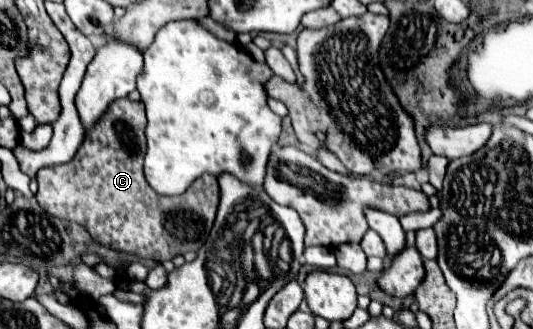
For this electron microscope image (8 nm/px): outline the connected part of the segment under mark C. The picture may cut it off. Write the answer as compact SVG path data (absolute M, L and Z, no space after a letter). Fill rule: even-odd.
M127 97L113 101L103 113L103 117L91 129L87 129L83 145L69 163L43 167L37 171L39 191L35 197L43 211L59 219L83 225L91 233L91 237L95 237L95 241L99 241L101 245L163 263L167 259L173 259L175 255L183 255L187 251L199 251L199 247L205 243L219 207L219 185L217 177L203 175L183 195L165 197L155 193L141 169L145 151L145 125L147 119L141 101L135 103L129 101Z

